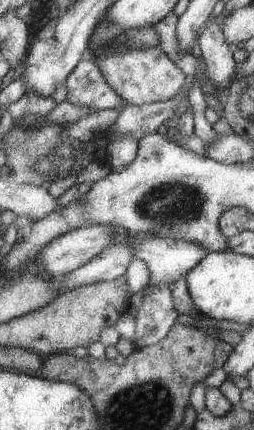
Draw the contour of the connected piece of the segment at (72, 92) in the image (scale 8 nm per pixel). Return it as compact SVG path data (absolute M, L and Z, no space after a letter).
M90 56L84 57L66 79L68 89L66 99L93 110L115 109L125 103L125 99L107 83L101 68Z

